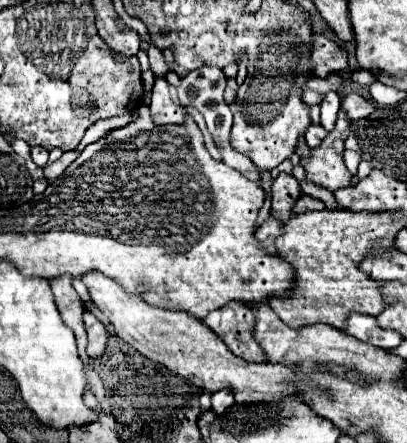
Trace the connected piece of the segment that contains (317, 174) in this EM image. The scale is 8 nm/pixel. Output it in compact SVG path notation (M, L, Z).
M342 109L338 113L336 129L330 131L316 149L312 149L310 157L300 161L300 165L306 171L306 181L326 187L332 193L340 187L350 185L352 173L346 169L344 159L342 159L348 129L350 129L350 119L346 111Z

